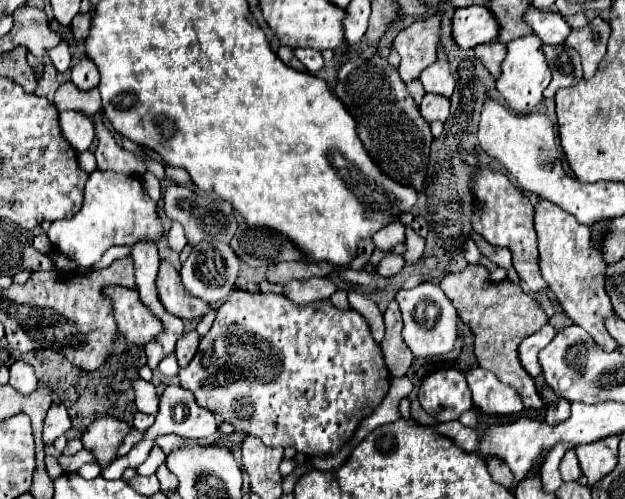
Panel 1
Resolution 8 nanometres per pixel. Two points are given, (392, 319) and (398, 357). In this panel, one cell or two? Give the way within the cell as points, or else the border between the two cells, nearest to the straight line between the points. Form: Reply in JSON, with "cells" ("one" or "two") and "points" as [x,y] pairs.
{"cells":"one","points":[[390,330]]}

